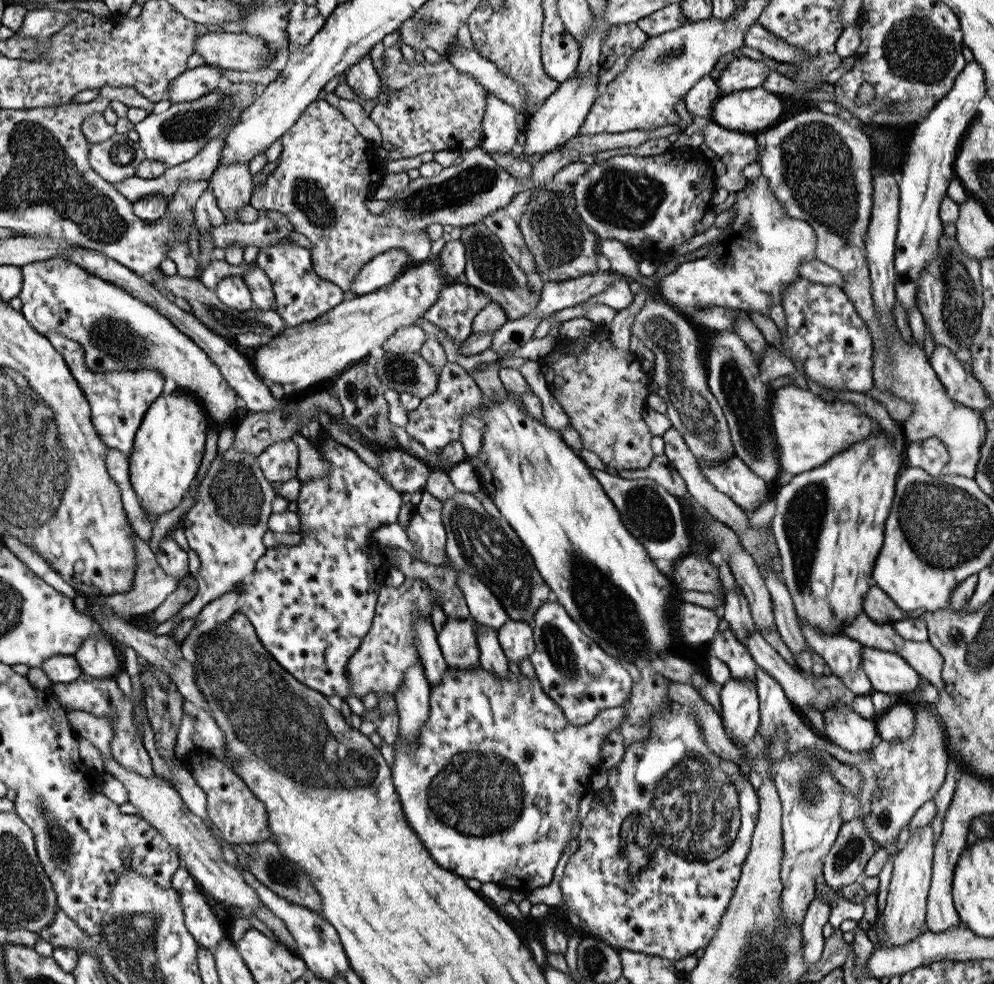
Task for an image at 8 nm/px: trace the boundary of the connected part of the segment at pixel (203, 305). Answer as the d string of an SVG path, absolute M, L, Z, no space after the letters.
M160 268L156 269L157 272L155 274L148 272L147 274L138 275L144 277L152 287L156 287L160 292L170 291L175 297L180 296L185 298L192 307L192 315L199 321L202 321L202 325L220 336L236 337L237 334L254 333L262 336L262 338L268 342L270 338L274 338L276 334L284 332L285 328L288 327L286 326L285 320L282 319L274 309L260 309L260 307L256 306L255 302L250 310L240 311L238 309L230 308L230 306L226 306L220 301L215 291L210 290L206 285L202 284L199 279L194 278L194 280L188 280L188 278L178 276L178 273L174 275L166 275Z

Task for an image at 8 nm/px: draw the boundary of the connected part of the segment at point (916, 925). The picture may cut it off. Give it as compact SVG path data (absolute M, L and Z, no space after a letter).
M925 825L912 832L904 848L893 862L893 871L889 883L886 908L882 921L885 924L885 938L876 944L876 948L896 948L904 946L917 938L926 922L928 892L932 882L932 862L934 862L934 830Z

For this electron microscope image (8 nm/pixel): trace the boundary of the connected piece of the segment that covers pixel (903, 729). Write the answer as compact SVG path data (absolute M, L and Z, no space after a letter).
M896 701L882 716L875 718L878 739L904 741L912 735L915 727L915 710L911 703Z

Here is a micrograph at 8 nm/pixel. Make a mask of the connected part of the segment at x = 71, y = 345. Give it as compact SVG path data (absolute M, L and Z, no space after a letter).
M58 331L48 333L48 340L56 351L61 353L79 386L86 393L91 404L91 419L96 433L109 450L121 451L129 460L133 454L134 442L142 418L151 403L164 392L164 376L156 369L136 369L136 371L118 371L115 374L97 374L87 368L86 352L79 341L72 340Z

